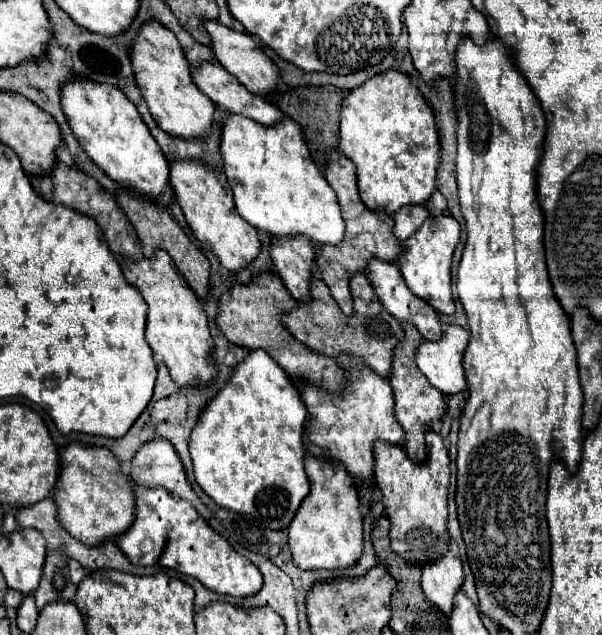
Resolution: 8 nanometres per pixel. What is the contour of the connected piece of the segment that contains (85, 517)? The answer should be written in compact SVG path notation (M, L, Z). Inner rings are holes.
M69 444L61 452L61 472L55 486L57 518L87 546L99 546L105 540L115 540L127 532L135 518L135 490L131 476L121 472L119 460L107 448L93 448L83 444Z

